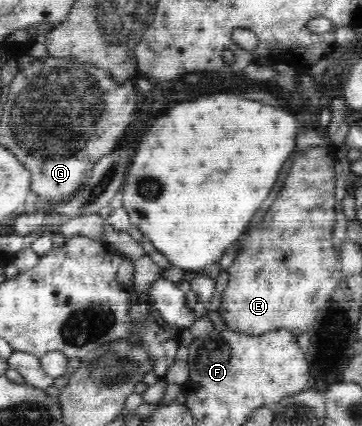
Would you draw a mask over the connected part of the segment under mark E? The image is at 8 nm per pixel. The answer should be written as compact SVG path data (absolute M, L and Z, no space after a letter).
M315 146L304 150L300 156L296 156L286 180L284 180L284 186L282 190L278 192L276 200L272 202L272 208L266 210L264 218L252 226L252 230L248 230L240 240L238 240L238 254L236 254L236 262L232 262L228 272L228 282L226 288L222 293L222 299L220 302L219 313L228 329L234 332L242 332L252 334L252 336L258 336L258 334L264 334L268 331L276 331L279 329L286 329L292 334L302 334L302 332L308 332L308 326L312 326L318 318L320 318L321 312L326 306L326 302L330 301L330 294L334 292L339 284L342 284L345 279L343 273L342 263L340 262L341 253L334 248L334 230L336 230L336 212L335 212L335 160L336 156L330 147Z

